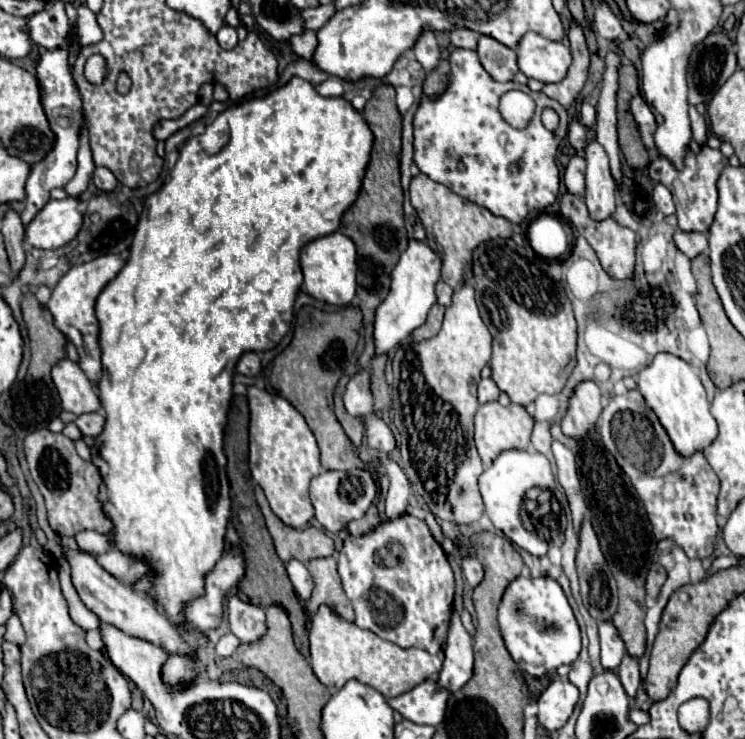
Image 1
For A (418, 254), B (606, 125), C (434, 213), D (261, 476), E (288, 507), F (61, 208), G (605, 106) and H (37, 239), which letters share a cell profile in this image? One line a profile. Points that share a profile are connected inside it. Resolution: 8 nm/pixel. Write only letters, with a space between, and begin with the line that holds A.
A
B G
C
D E
F H

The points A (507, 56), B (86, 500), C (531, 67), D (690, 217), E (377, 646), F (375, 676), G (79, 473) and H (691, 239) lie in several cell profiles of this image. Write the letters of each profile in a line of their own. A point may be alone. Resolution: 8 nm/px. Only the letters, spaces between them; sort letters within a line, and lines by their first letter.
A
B G
C
D
E F
H

